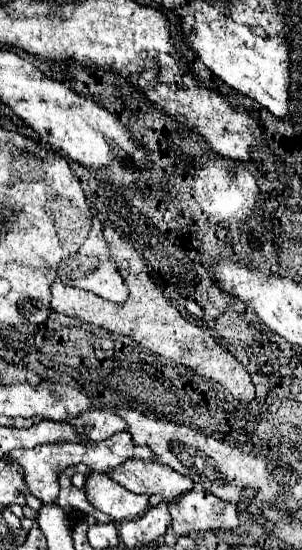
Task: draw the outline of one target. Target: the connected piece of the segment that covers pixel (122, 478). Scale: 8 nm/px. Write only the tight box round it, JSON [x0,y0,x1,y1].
[110,460,192,502]

